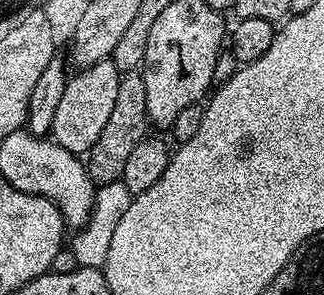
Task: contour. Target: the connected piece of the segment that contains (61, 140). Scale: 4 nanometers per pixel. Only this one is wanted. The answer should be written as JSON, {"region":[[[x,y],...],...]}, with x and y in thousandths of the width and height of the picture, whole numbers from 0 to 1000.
{"region":[[[336,197],[231,244],[238,247],[228,258],[222,247],[204,268],[182,373],[170,373],[157,471],[182,495],[194,495],[194,508],[259,532],[293,495],[293,481],[306,481],[306,454],[318,454],[318,427],[330,427],[330,410],[343,400],[343,373],[355,373],[380,247]]]}

